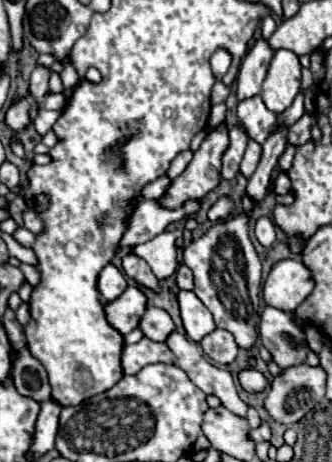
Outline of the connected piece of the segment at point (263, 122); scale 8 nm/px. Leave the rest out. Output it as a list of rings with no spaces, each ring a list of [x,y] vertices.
[[[259,95],[239,101],[237,117],[239,123],[245,127],[247,135],[257,143],[263,143],[271,133],[271,127],[277,123],[277,115],[265,107]]]

